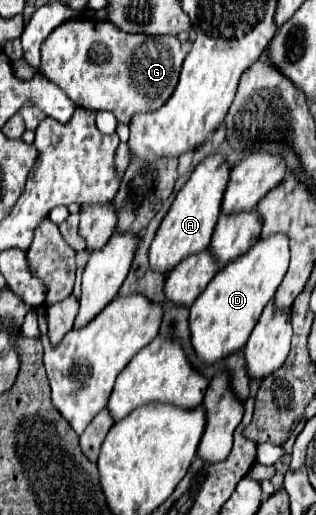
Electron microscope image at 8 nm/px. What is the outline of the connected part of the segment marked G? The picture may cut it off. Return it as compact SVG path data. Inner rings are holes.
M69 19L43 41L39 71L59 85L75 105L107 109L117 121L129 123L135 113L159 109L169 99L189 49L189 41L181 43L171 35L121 33L109 21Z

